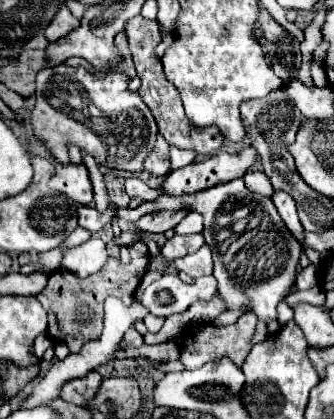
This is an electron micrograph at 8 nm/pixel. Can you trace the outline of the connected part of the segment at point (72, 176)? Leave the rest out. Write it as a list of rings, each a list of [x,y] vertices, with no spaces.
[[[56,165],[56,175],[52,177],[50,187],[68,195],[80,205],[90,205],[94,199],[88,169],[84,165]]]

